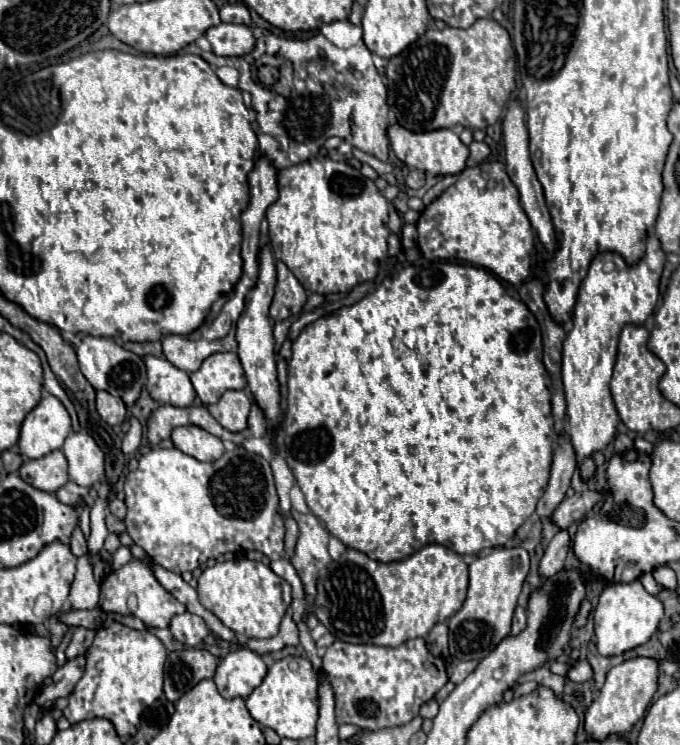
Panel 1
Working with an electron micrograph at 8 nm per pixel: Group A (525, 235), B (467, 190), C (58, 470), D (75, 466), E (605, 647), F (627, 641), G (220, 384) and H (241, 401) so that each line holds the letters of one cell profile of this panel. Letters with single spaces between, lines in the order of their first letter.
A B
C
D
E F
G
H

